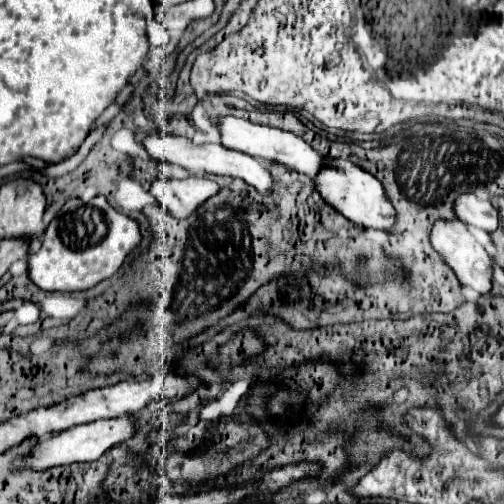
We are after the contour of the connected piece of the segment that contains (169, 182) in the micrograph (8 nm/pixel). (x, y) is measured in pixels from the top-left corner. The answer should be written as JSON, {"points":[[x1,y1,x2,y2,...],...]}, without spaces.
{"points":[[160,177,152,183,150,193,174,217,188,217,196,207,218,193,220,187,208,177,186,177,186,179,168,179]]}

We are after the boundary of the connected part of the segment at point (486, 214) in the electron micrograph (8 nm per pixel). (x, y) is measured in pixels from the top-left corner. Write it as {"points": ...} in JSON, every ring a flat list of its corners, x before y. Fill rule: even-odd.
{"points":[[462,193,460,197,456,197,454,215,460,221,480,227,488,233,498,227,498,211,492,207,490,201,478,201,474,193]]}

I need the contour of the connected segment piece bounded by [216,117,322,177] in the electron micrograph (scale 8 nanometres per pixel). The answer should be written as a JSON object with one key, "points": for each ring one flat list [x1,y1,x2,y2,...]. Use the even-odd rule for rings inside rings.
{"points":[[218,117,216,127,218,127,218,133,220,133,220,143,224,147,228,147,228,149,242,151,242,153,252,155,256,159,280,161,282,165,292,167,298,173,304,173,308,177,314,177,320,171,320,165,322,165,320,153,316,153,306,141,302,141,294,133,288,133,288,131,282,131,282,129,274,129,274,127,254,125,254,123,246,121,246,119,238,119,238,117]]}

